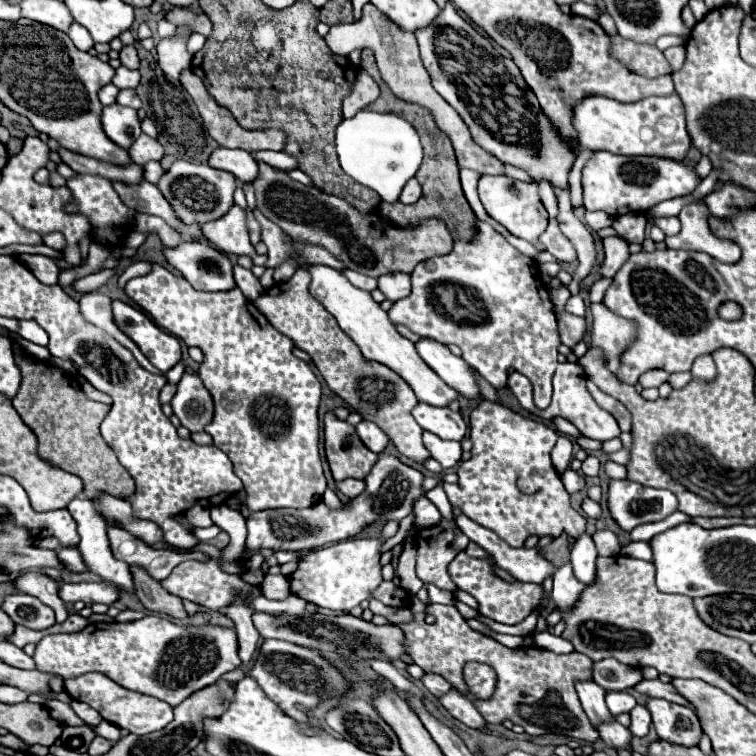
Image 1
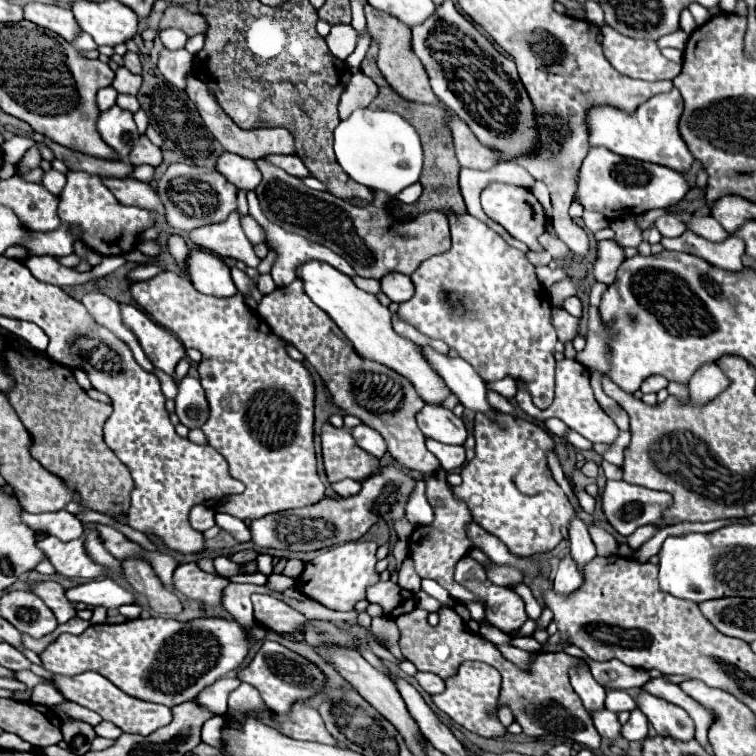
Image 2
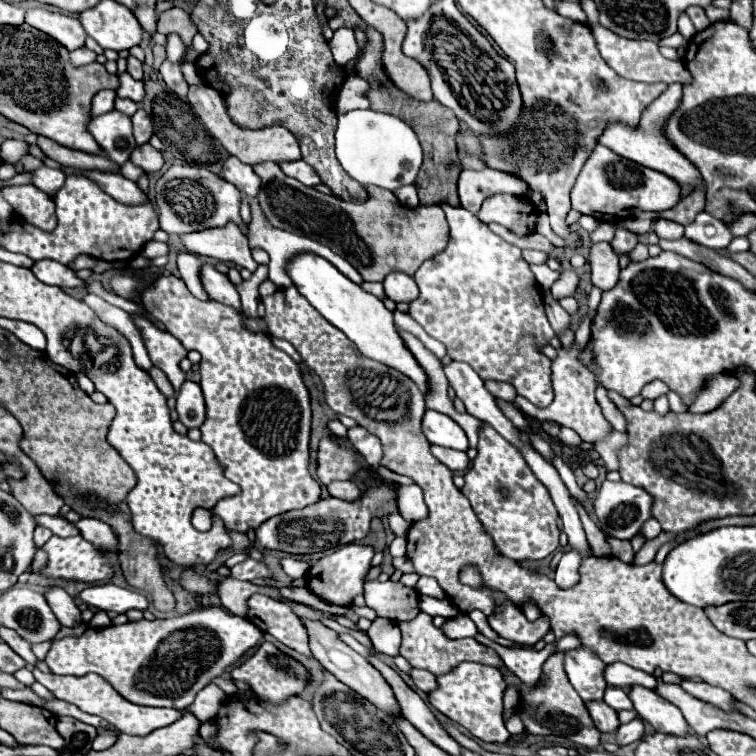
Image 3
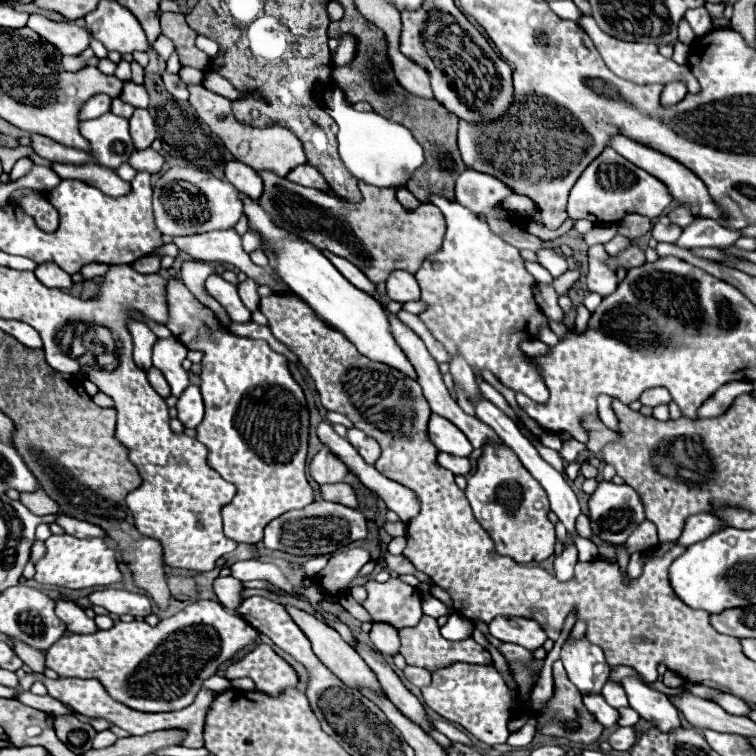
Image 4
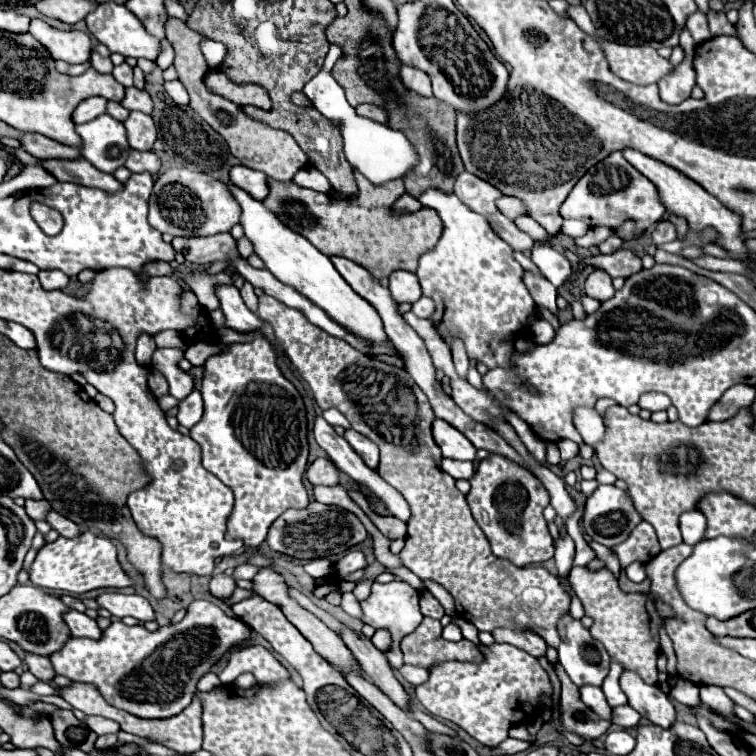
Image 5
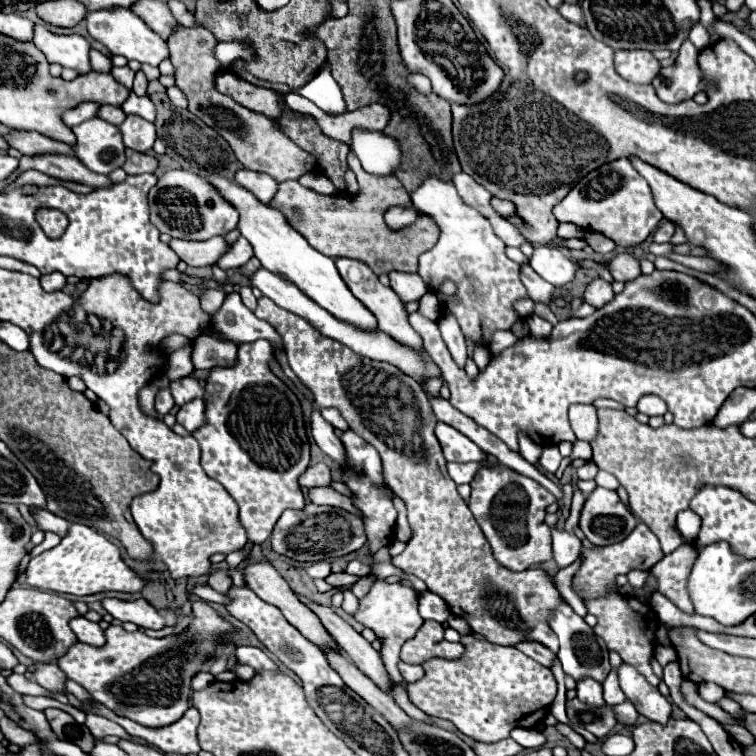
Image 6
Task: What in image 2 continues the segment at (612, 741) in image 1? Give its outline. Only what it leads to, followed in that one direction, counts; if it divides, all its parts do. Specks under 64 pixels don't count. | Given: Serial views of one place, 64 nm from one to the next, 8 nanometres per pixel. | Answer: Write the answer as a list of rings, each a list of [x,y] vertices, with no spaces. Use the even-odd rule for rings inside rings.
[[[610,710],[596,712],[596,714],[592,714],[592,720],[594,720],[594,726],[596,726],[596,730],[598,730],[598,734],[602,738],[608,738],[608,740],[620,738],[622,724],[618,722],[618,718],[616,718],[614,712],[610,712]]]

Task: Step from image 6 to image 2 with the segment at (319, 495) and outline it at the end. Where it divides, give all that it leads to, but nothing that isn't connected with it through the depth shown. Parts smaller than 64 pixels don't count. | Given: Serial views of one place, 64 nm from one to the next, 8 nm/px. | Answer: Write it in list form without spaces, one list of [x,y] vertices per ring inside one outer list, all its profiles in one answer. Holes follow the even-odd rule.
[[[346,478],[346,480],[334,482],[334,484],[332,484],[332,488],[334,488],[334,492],[338,492],[340,496],[354,496],[354,494],[358,494],[358,492],[360,492],[362,484],[360,484],[360,482],[356,482],[356,480]]]

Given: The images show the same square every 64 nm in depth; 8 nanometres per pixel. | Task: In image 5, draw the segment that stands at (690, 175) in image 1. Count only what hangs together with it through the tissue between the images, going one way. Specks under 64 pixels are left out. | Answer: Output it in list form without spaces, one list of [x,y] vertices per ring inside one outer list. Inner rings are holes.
[[[612,152],[600,164],[594,164],[576,182],[560,208],[560,214],[564,218],[584,220],[590,228],[606,226],[616,230],[624,220],[636,220],[638,234],[658,222],[664,212],[666,208],[664,204],[660,204],[660,194],[656,194],[656,186],[642,172],[636,172],[636,168],[632,168],[632,164],[628,164],[620,152]]]

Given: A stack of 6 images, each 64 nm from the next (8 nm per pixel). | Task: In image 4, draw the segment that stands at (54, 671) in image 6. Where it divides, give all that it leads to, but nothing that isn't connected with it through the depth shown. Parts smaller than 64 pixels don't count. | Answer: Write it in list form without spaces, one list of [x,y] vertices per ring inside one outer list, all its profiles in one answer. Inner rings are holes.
[[[12,640],[12,644],[14,644],[14,652],[18,654],[18,658],[22,658],[22,662],[26,666],[30,666],[34,672],[42,672],[46,668],[46,664],[44,664],[46,658],[44,658],[44,654],[40,654],[40,650],[28,648],[28,644],[18,642],[18,640]]]

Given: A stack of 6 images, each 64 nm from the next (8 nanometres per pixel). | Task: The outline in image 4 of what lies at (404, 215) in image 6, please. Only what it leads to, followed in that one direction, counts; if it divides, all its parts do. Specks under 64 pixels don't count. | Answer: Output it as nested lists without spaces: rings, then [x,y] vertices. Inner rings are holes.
[[[400,186],[400,188],[396,190],[396,198],[398,198],[398,202],[400,202],[406,210],[416,210],[416,208],[420,206],[420,200],[416,200],[416,196],[412,196],[412,192],[408,192],[406,186]]]

